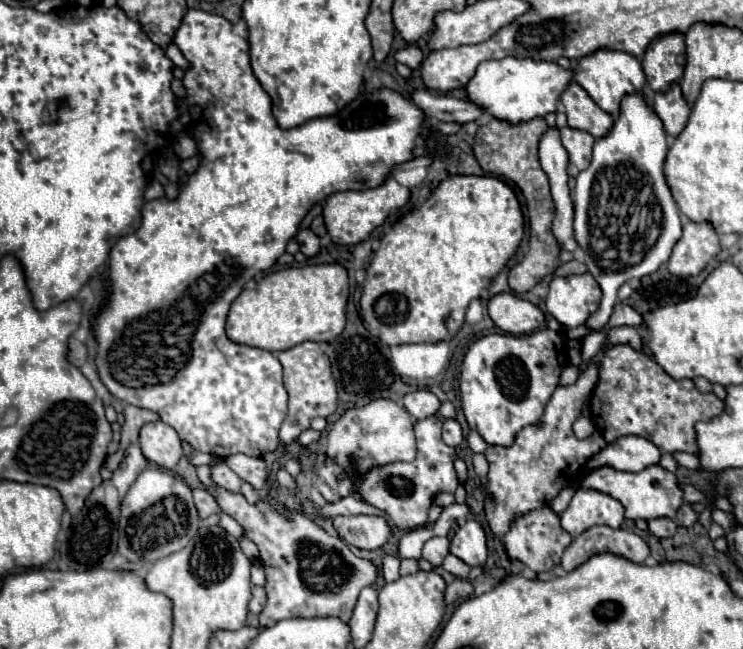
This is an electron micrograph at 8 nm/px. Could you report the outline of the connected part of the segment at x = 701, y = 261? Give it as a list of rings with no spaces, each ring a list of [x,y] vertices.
[[[689,222],[683,226],[683,236],[675,244],[667,268],[673,272],[673,276],[697,276],[717,252],[719,238],[713,226],[709,222]]]

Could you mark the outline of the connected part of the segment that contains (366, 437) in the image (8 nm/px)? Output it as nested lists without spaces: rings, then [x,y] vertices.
[[[373,400],[363,408],[349,408],[327,432],[325,452],[323,452],[325,458],[333,460],[343,470],[361,472],[361,474],[349,474],[349,476],[363,476],[373,466],[383,466],[391,462],[409,462],[415,458],[415,454],[417,454],[417,446],[415,446],[415,434],[413,434],[413,418],[403,406],[399,406],[393,400]]]

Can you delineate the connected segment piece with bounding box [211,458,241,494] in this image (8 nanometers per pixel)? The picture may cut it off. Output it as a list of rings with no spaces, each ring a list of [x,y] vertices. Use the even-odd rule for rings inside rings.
[[[217,458],[217,464],[211,466],[211,472],[213,472],[213,482],[221,488],[225,488],[227,492],[233,492],[237,494],[239,488],[241,488],[241,478],[225,464],[224,459]]]

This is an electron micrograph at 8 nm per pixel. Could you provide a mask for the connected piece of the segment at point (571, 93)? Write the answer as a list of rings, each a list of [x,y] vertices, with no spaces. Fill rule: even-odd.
[[[577,82],[563,92],[561,102],[567,112],[569,128],[589,132],[593,138],[601,138],[609,132],[609,128],[613,128],[613,118],[603,112]]]

